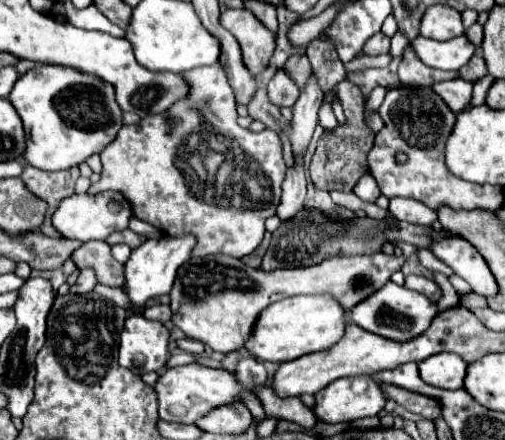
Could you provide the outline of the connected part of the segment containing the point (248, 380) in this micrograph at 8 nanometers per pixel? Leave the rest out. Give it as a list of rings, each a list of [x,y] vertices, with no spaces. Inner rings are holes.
[[[252,358],[240,360],[236,374],[232,374],[228,370],[206,368],[202,364],[166,368],[154,384],[154,390],[158,394],[158,414],[166,422],[194,424],[198,418],[202,418],[208,410],[212,410],[216,406],[240,402],[240,398],[236,396],[238,392],[242,392],[242,390],[250,392],[252,386],[264,386],[266,380],[268,378],[266,378],[266,370],[264,370],[262,362],[252,360]]]

